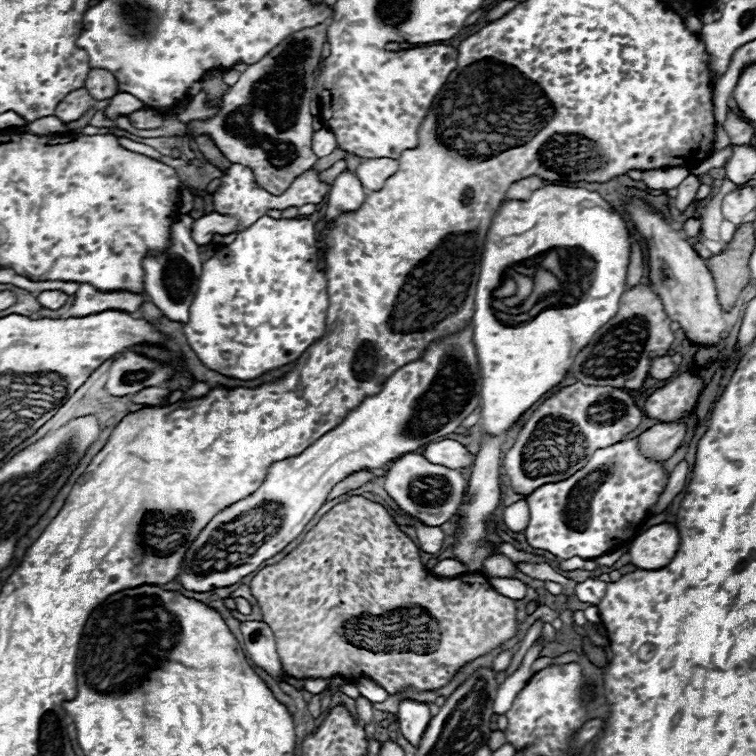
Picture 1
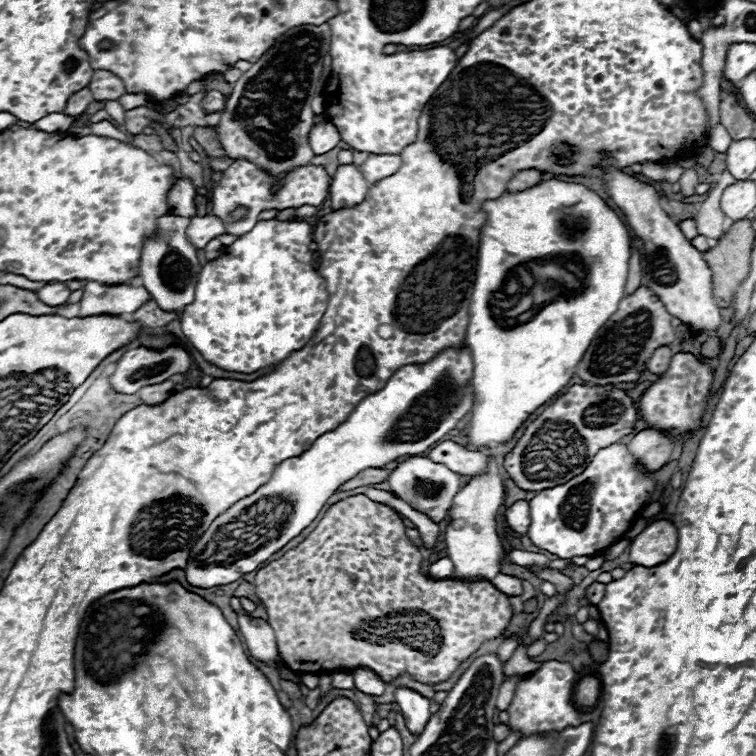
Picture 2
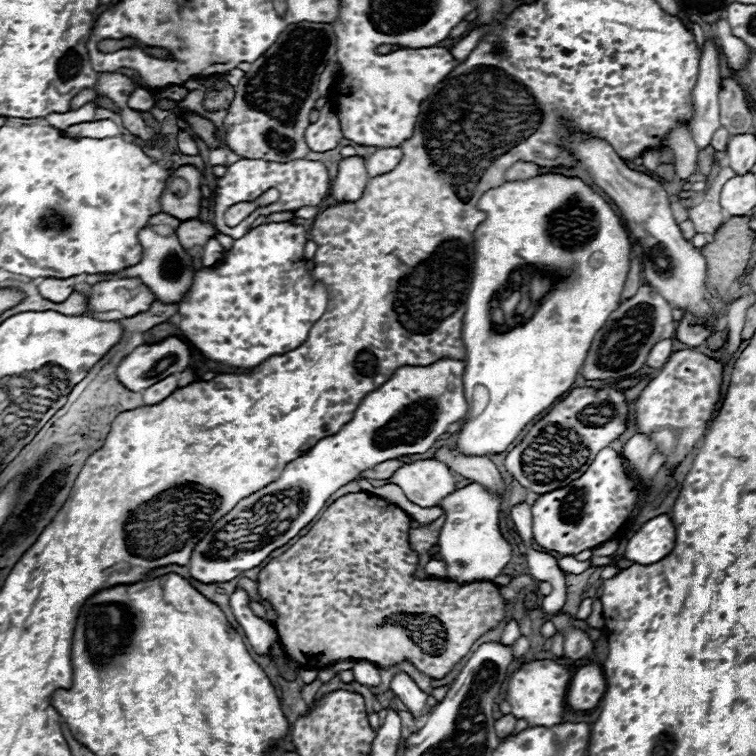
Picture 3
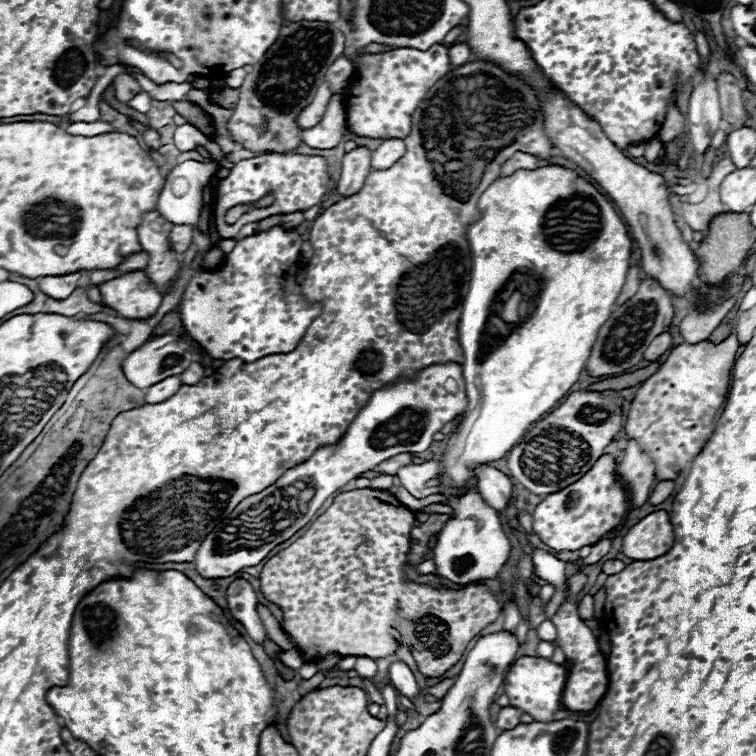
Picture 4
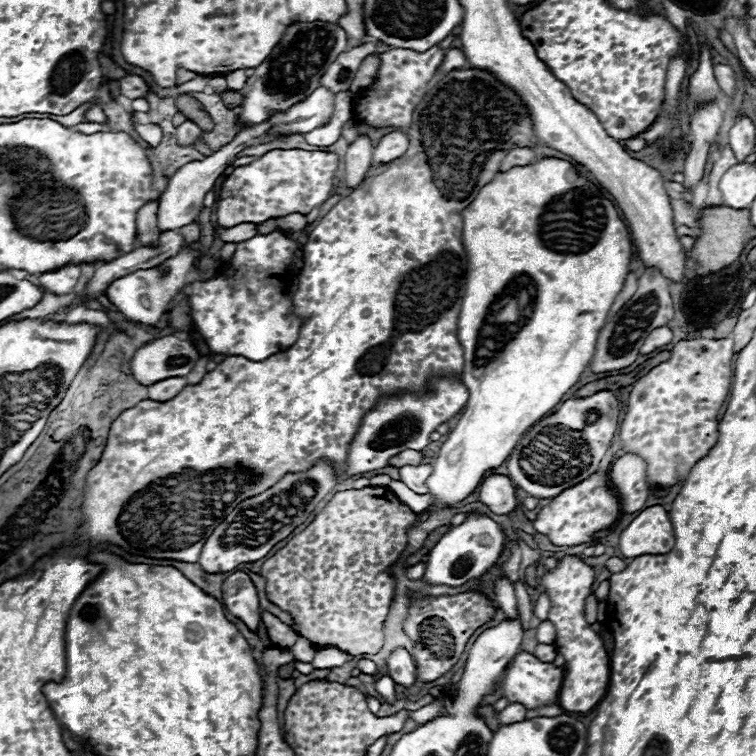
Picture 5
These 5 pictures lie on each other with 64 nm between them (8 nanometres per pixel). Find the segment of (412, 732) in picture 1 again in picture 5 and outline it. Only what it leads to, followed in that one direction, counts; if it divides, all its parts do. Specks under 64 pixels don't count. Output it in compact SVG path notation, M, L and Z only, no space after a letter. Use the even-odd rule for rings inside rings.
M396 648L388 656L388 674L394 678L396 684L402 684L402 686L414 684L416 666L414 666L414 660L406 648Z

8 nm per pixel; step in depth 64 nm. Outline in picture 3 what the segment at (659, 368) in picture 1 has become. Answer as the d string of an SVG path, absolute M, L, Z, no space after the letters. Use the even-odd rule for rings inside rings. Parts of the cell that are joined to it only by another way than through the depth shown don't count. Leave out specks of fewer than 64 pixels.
M660 340L652 346L648 358L646 358L646 364L650 368L662 368L666 364L666 360L670 358L672 354L672 340Z

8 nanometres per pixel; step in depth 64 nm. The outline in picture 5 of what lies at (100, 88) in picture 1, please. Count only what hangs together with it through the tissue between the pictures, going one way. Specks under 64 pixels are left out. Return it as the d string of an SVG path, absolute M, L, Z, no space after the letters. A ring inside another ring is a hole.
M126 76L120 80L120 92L126 98L146 98L150 88L142 76Z

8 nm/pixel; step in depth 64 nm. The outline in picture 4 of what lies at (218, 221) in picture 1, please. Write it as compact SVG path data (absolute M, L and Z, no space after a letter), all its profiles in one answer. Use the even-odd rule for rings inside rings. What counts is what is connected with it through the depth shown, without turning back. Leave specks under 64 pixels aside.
M174 226L168 234L168 240L176 252L184 252L192 240L192 228L190 226Z

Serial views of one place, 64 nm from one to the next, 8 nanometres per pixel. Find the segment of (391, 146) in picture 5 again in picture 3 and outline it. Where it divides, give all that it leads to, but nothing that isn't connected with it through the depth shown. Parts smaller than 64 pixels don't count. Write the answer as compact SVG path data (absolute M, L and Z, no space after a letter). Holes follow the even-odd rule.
M378 148L372 156L366 158L366 170L368 176L378 176L382 172L390 172L396 168L396 164L402 158L402 148Z

